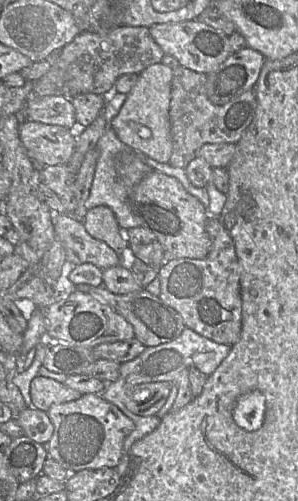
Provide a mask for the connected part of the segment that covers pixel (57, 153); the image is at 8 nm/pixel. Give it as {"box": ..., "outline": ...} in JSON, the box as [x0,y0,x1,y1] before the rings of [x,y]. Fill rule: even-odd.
{"box":[19,120,77,167],"outline":[[[23,120],[19,126],[20,140],[38,167],[67,164],[74,152],[77,132],[29,120]]]}

